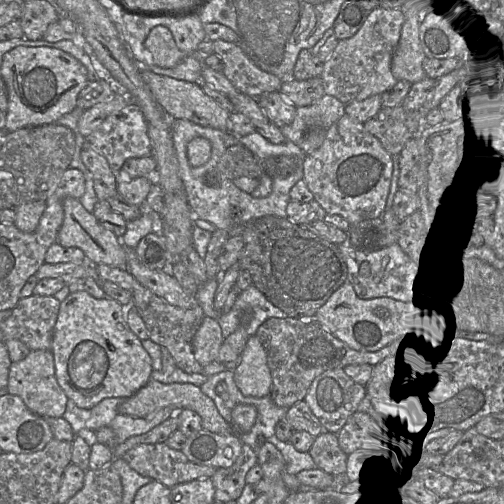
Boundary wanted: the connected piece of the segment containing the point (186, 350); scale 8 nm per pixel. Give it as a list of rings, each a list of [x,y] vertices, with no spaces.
[[[98,264],[96,268],[102,280],[110,281],[131,292],[133,298],[131,306],[138,311],[144,320],[149,332],[149,338],[170,352],[177,368],[187,373],[203,372],[203,366],[196,360],[193,349],[194,336],[205,317],[200,305],[190,309],[174,306],[140,284],[126,268],[106,264]]]

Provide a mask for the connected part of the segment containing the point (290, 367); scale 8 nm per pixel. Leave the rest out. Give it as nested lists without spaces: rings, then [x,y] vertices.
[[[270,318],[262,323],[256,335],[262,342],[272,375],[271,398],[286,409],[304,401],[313,381],[323,373],[333,369],[344,369],[348,365],[368,364],[380,366],[393,356],[401,353],[416,337],[416,331],[409,333],[382,352],[355,350],[335,337],[318,320]]]

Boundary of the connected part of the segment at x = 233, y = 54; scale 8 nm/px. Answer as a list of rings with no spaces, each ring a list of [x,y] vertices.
[[[215,40],[214,52],[224,62],[222,73],[239,92],[254,98],[267,93],[280,92],[283,81],[261,70],[238,44]]]

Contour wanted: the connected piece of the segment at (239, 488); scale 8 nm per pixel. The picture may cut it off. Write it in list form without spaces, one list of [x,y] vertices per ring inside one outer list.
[[[244,445],[242,454],[231,467],[219,468],[213,475],[215,500],[223,503],[236,501],[247,484],[247,473],[256,465],[257,453],[248,445]]]

